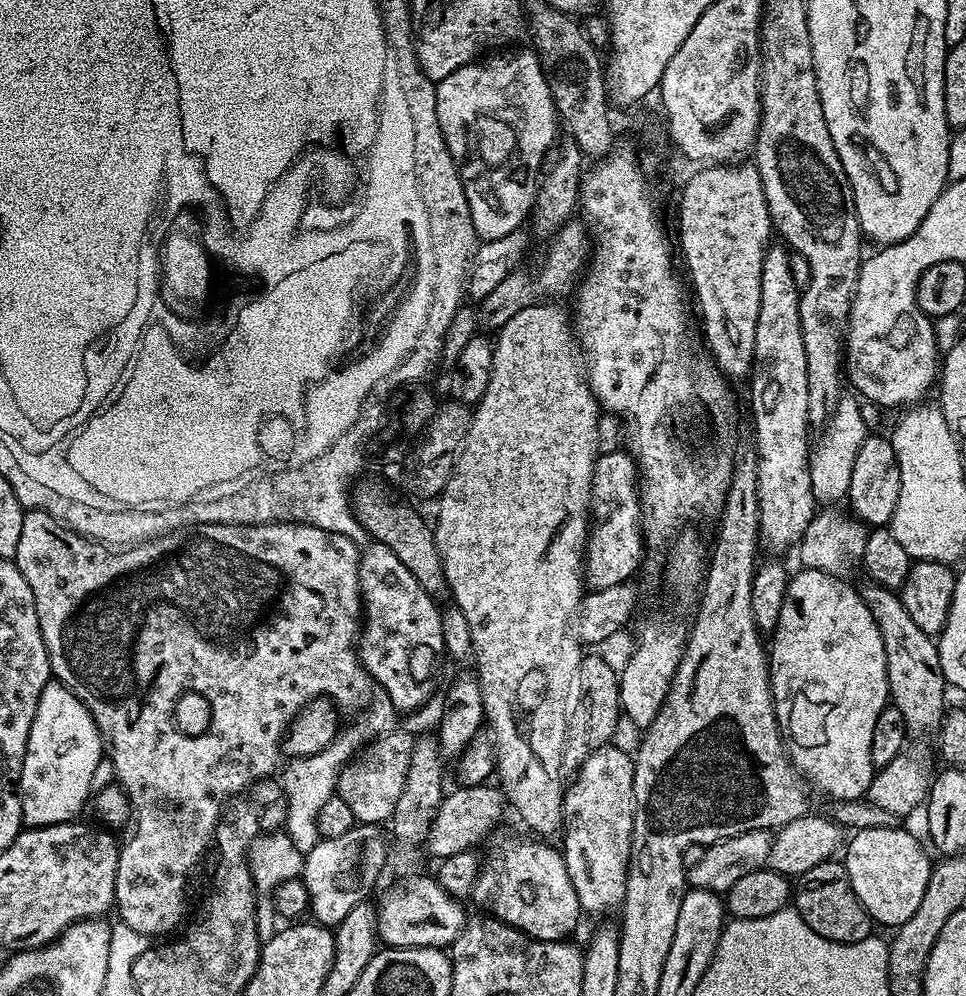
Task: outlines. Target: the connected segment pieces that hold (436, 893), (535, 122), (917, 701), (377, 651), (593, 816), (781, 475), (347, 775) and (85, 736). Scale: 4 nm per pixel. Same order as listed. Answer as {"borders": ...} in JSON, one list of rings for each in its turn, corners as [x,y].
{"borders":[[[[412,876],[378,900],[376,930],[379,939],[389,948],[447,949],[456,941],[466,923],[464,908],[460,904],[463,903],[450,895],[439,879]]],[[[516,50],[477,58],[436,84],[438,126],[452,155],[452,161],[460,171],[460,181],[464,187],[466,202],[470,206],[470,218],[481,241],[506,238],[506,234],[521,227],[529,219],[532,206],[536,203],[536,190],[546,157],[558,140],[556,107],[552,101],[548,79],[544,77],[540,57],[532,50],[512,51]]],[[[871,582],[865,585],[862,595],[882,634],[882,646],[886,650],[886,674],[891,703],[902,710],[902,718],[906,718],[909,733],[928,732],[931,728],[933,731],[943,720],[946,711],[946,681],[942,674],[937,641],[918,630],[914,618],[906,614],[906,606],[902,606],[899,595],[893,589]]],[[[380,580],[380,612],[372,616],[363,613],[362,631],[358,636],[358,655],[368,675],[377,685],[384,687],[386,698],[395,706],[397,713],[423,709],[429,700],[437,695],[436,679],[440,676],[440,667],[446,663],[443,644],[442,616],[437,601],[432,599],[416,580]]],[[[615,743],[604,745],[604,747],[594,750],[594,754],[590,754],[580,767],[575,769],[576,776],[564,789],[564,823],[562,825],[562,837],[564,836],[564,844],[562,843],[562,855],[566,862],[566,870],[570,874],[570,882],[574,886],[574,894],[578,894],[578,902],[580,903],[581,913],[592,916],[604,916],[607,912],[615,913],[617,909],[624,903],[624,895],[626,894],[626,878],[628,877],[628,859],[630,858],[630,846],[632,845],[632,811],[634,810],[634,760],[631,755],[628,756],[622,749],[616,748]]],[[[776,242],[769,247],[764,254],[762,262],[762,306],[758,310],[758,334],[754,334],[754,358],[752,359],[752,375],[750,385],[752,384],[752,432],[756,435],[754,447],[756,449],[756,461],[758,462],[758,518],[760,519],[759,543],[764,544],[772,552],[784,552],[788,547],[799,545],[802,534],[806,526],[810,526],[814,513],[818,505],[811,493],[809,453],[810,440],[808,442],[808,403],[810,402],[810,386],[808,385],[808,375],[806,374],[806,346],[802,346],[802,330],[800,329],[800,293],[794,284],[794,277],[790,270],[790,252],[783,243]]],[[[393,730],[371,741],[359,758],[345,764],[340,771],[336,791],[344,799],[346,806],[350,806],[354,818],[359,823],[383,825],[391,821],[394,806],[398,806],[402,786],[406,786],[406,770],[410,770],[414,743],[414,736],[400,731]]],[[[50,682],[42,690],[42,694],[38,698],[38,710],[34,710],[34,722],[30,726],[30,734],[28,735],[28,741],[26,742],[26,754],[24,755],[24,761],[22,762],[22,770],[20,771],[20,805],[22,806],[22,818],[24,824],[34,827],[41,828],[42,826],[54,826],[55,824],[66,824],[77,819],[76,816],[84,808],[84,803],[89,803],[90,794],[88,798],[88,791],[93,791],[94,785],[92,779],[94,774],[101,771],[102,764],[100,764],[100,756],[105,755],[106,749],[104,742],[100,738],[100,731],[98,726],[94,722],[94,718],[90,714],[88,707],[83,704],[64,684],[59,682]]]]}

